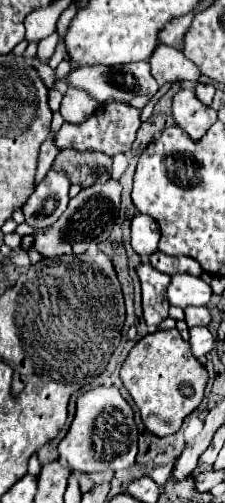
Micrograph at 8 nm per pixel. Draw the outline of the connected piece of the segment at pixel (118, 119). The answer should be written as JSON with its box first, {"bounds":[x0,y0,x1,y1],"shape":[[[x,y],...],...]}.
{"bounds":[53,103,141,157],"shape":[[[125,103],[99,105],[87,121],[79,123],[79,125],[63,123],[61,129],[57,133],[53,133],[53,143],[57,145],[57,149],[71,147],[77,151],[101,151],[111,157],[117,153],[127,153],[135,141],[137,129],[141,127],[139,113],[141,113],[139,109],[133,109],[131,105],[125,105]]]}

